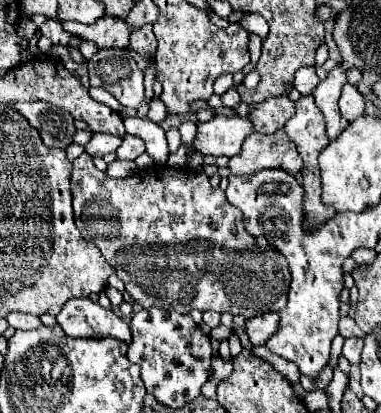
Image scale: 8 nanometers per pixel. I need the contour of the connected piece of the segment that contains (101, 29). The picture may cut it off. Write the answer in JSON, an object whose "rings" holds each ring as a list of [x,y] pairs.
{"rings":[[[103,16],[95,24],[65,22],[63,28],[81,40],[91,40],[97,48],[127,48],[131,28],[121,18]]]}

